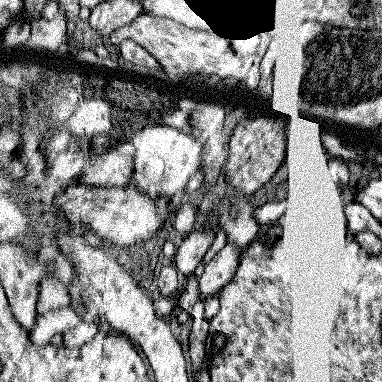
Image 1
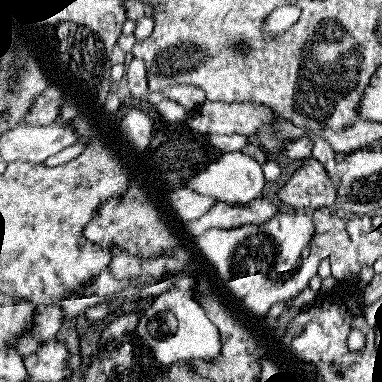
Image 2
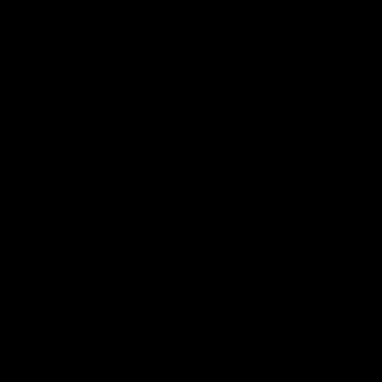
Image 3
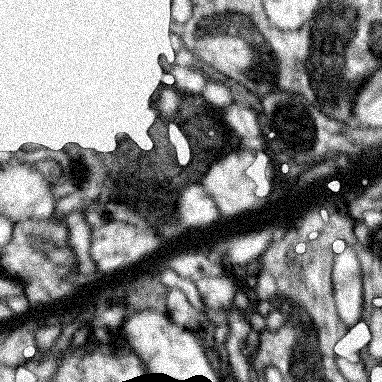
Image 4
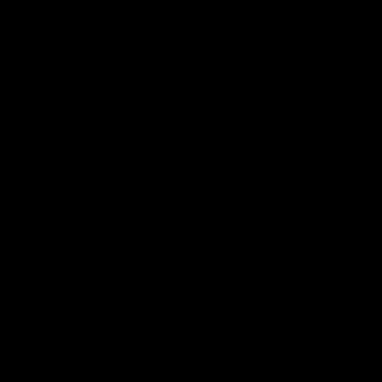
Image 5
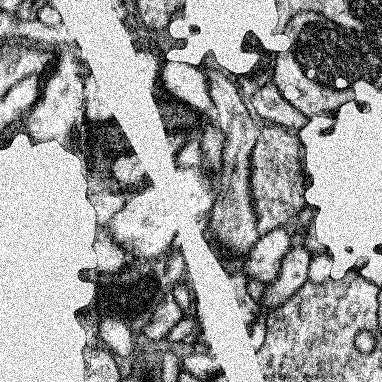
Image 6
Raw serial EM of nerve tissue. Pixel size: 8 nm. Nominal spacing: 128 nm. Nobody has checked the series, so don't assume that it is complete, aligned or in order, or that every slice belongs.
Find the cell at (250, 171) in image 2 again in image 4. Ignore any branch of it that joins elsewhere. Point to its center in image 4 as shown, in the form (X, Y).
(242, 185)

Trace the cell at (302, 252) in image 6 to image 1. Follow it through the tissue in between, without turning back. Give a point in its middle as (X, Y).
(221, 270)

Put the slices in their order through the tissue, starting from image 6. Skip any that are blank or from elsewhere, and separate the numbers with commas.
6, 1, 4, 2

